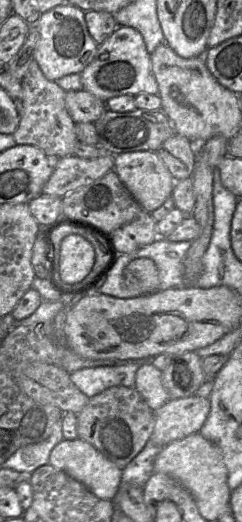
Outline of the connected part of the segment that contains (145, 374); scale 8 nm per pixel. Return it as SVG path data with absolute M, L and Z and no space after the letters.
M151 362L140 365L136 373L135 389L153 411L157 411L170 400L162 383L162 371Z

